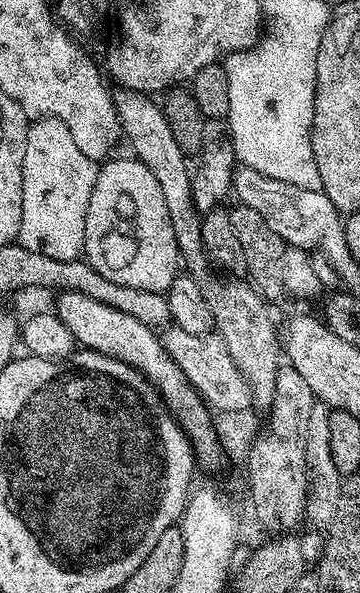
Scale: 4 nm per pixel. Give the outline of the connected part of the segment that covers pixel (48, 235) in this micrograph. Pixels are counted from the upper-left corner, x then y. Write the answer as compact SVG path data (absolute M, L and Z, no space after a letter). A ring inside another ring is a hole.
M38 119L28 128L26 137L26 157L22 157L22 225L18 242L20 246L30 249L34 253L42 253L42 257L54 257L54 261L70 261L81 258L84 250L84 234L86 233L86 209L90 205L90 193L94 193L94 181L96 180L97 164L78 145L74 145L74 137L70 137L70 129L61 119Z

